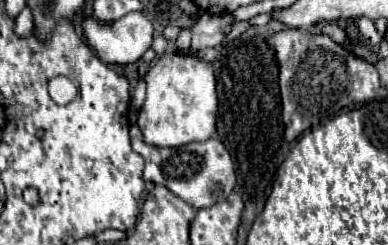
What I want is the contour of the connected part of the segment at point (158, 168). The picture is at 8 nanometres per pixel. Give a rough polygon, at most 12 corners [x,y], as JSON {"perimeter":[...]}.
{"perimeter":[[216,138],[180,148],[142,142],[144,180],[170,188],[196,210],[226,200],[232,156]]}

